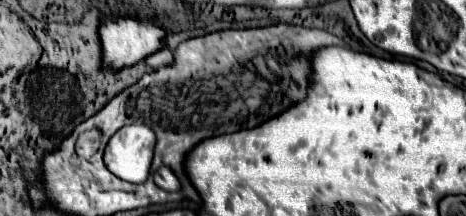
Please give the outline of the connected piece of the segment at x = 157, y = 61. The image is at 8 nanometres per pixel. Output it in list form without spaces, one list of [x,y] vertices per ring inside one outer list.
[[[161,48],[161,50],[157,50],[155,54],[151,54],[151,56],[147,56],[145,58],[145,62],[149,64],[149,66],[153,66],[153,68],[161,68],[161,66],[169,66],[169,64],[173,64],[173,52],[169,50],[169,48]]]

